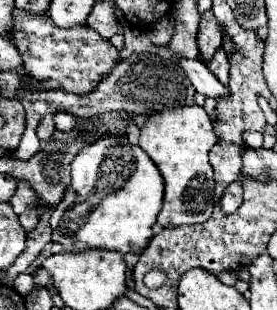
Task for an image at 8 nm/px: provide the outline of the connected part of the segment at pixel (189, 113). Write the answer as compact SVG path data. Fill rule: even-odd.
M176 106L162 114L148 114L140 128L140 148L154 160L164 176L164 206L158 214L160 226L182 226L206 222L214 208L214 178L208 162L210 148L218 142L210 116L202 106Z

